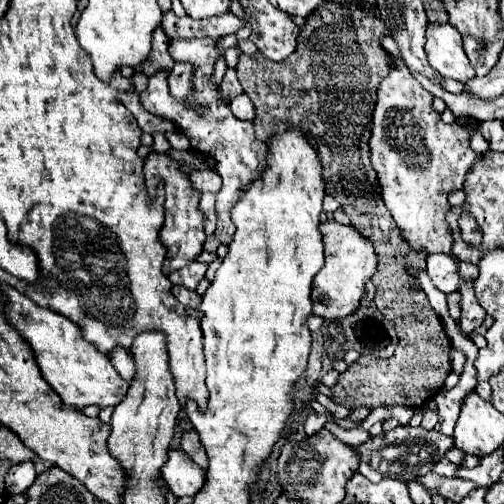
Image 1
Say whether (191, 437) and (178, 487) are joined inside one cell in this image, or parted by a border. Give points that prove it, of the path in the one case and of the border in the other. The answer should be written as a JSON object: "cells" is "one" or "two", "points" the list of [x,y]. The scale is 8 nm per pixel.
{"cells":"two","points":[[178,447],[180,449],[183,449],[191,457],[191,460],[194,460],[197,463],[197,466],[201,468],[201,470],[204,470],[205,472]]}

